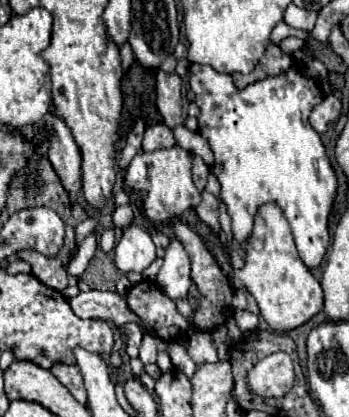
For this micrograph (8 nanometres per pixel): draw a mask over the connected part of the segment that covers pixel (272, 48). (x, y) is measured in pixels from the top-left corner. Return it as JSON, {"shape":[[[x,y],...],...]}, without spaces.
{"shape":[[[268,45],[264,57],[260,59],[260,63],[256,65],[256,69],[248,75],[242,75],[242,73],[234,73],[234,83],[236,87],[246,87],[250,83],[256,83],[260,79],[266,79],[266,77],[272,77],[272,75],[282,75],[284,71],[288,71],[288,67],[292,67],[292,59],[290,55],[282,53],[280,47],[276,45]]]}

